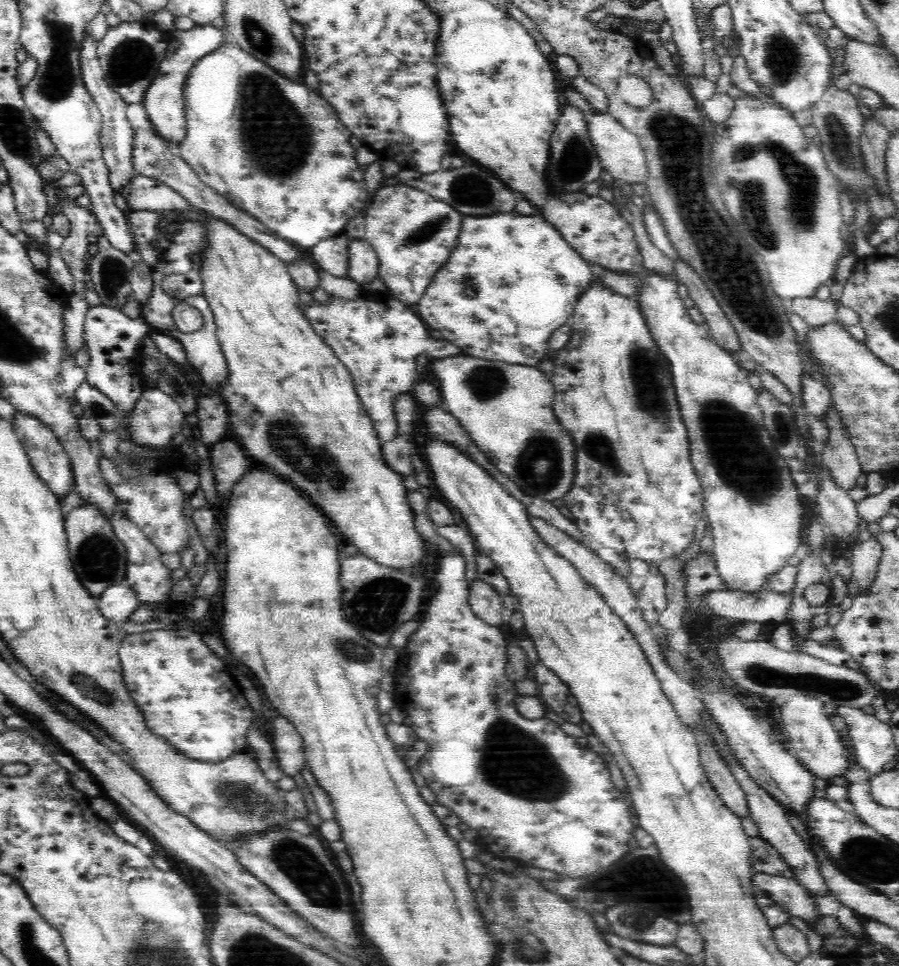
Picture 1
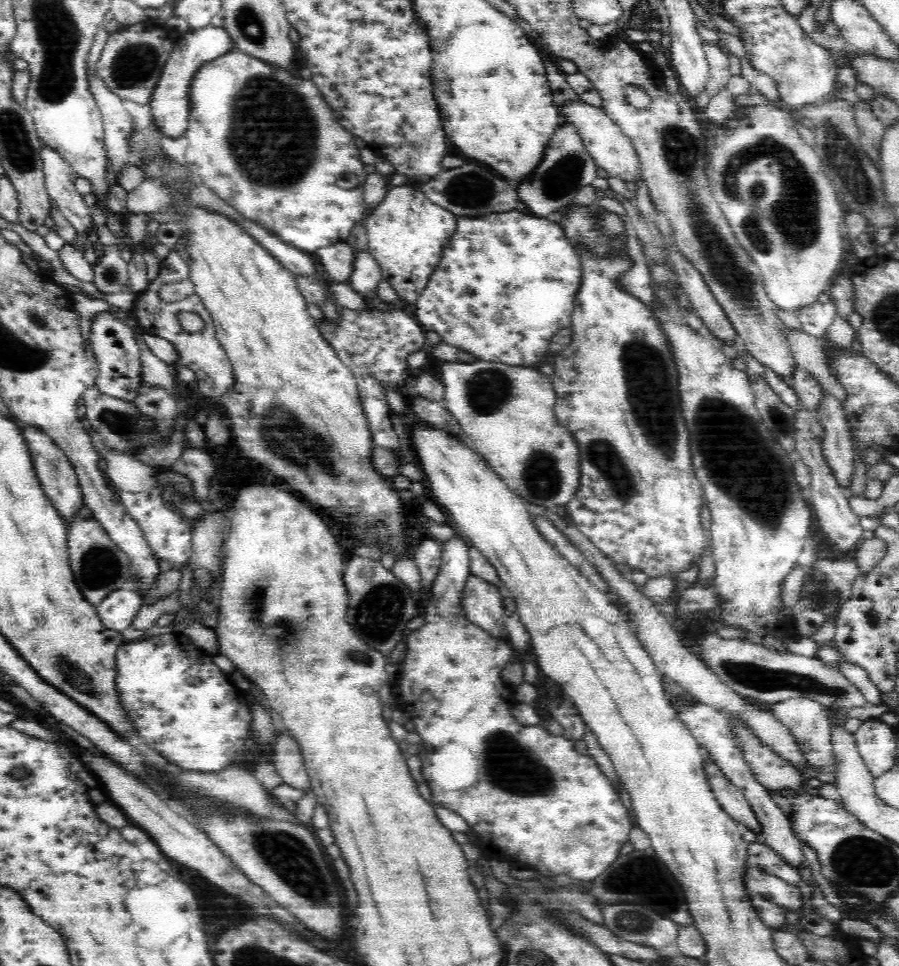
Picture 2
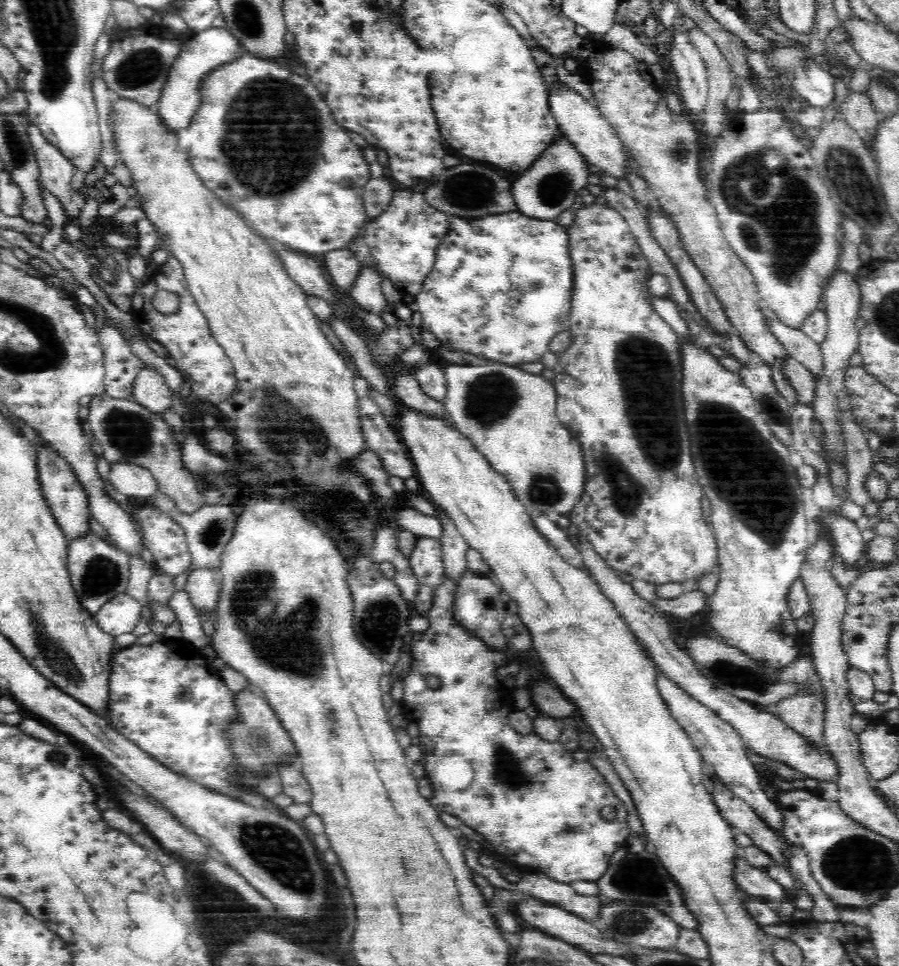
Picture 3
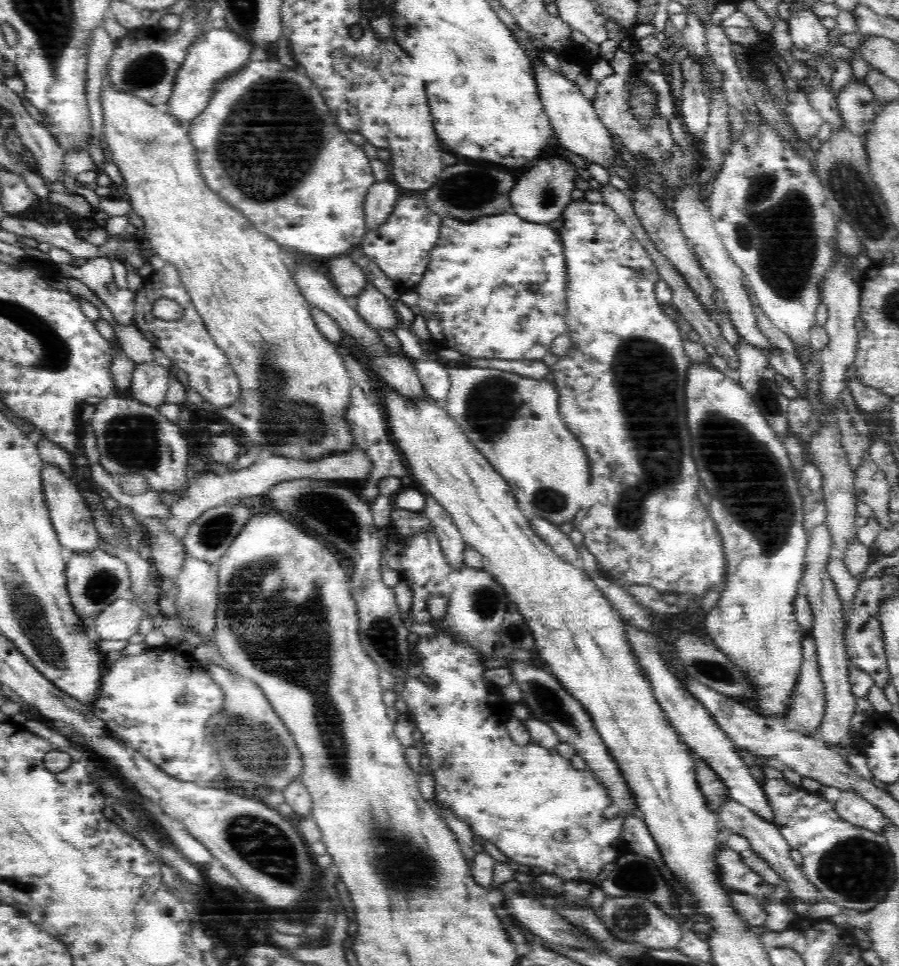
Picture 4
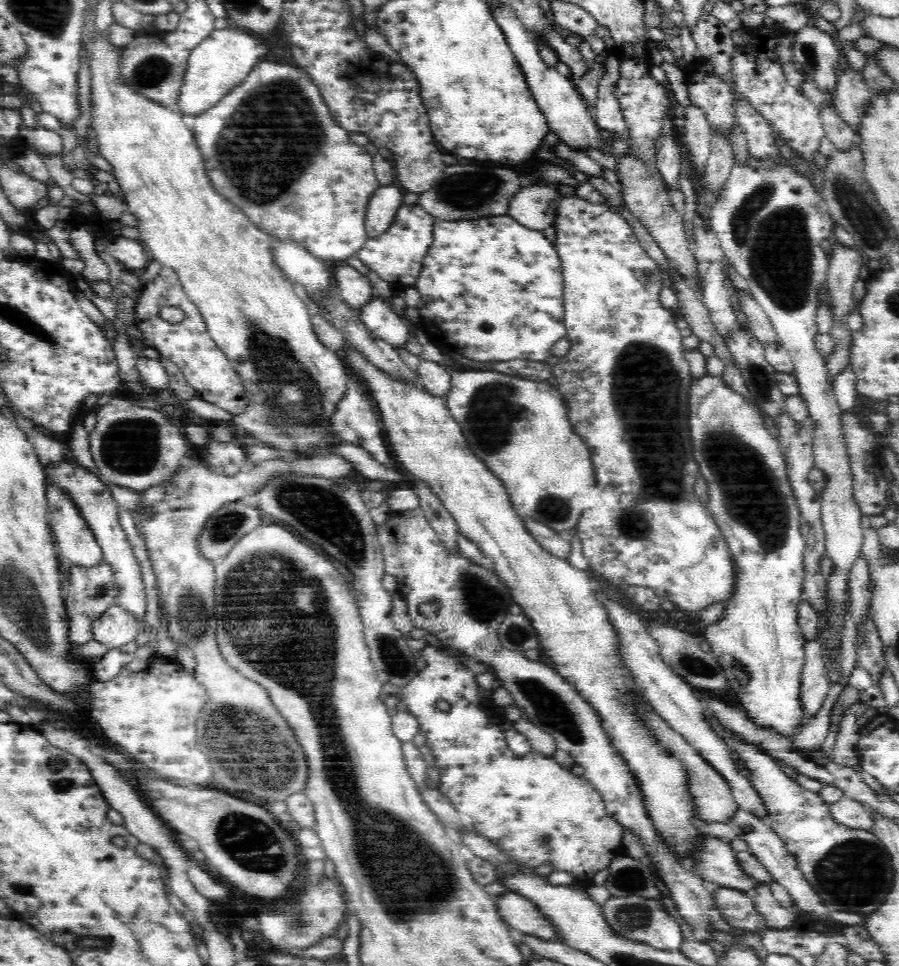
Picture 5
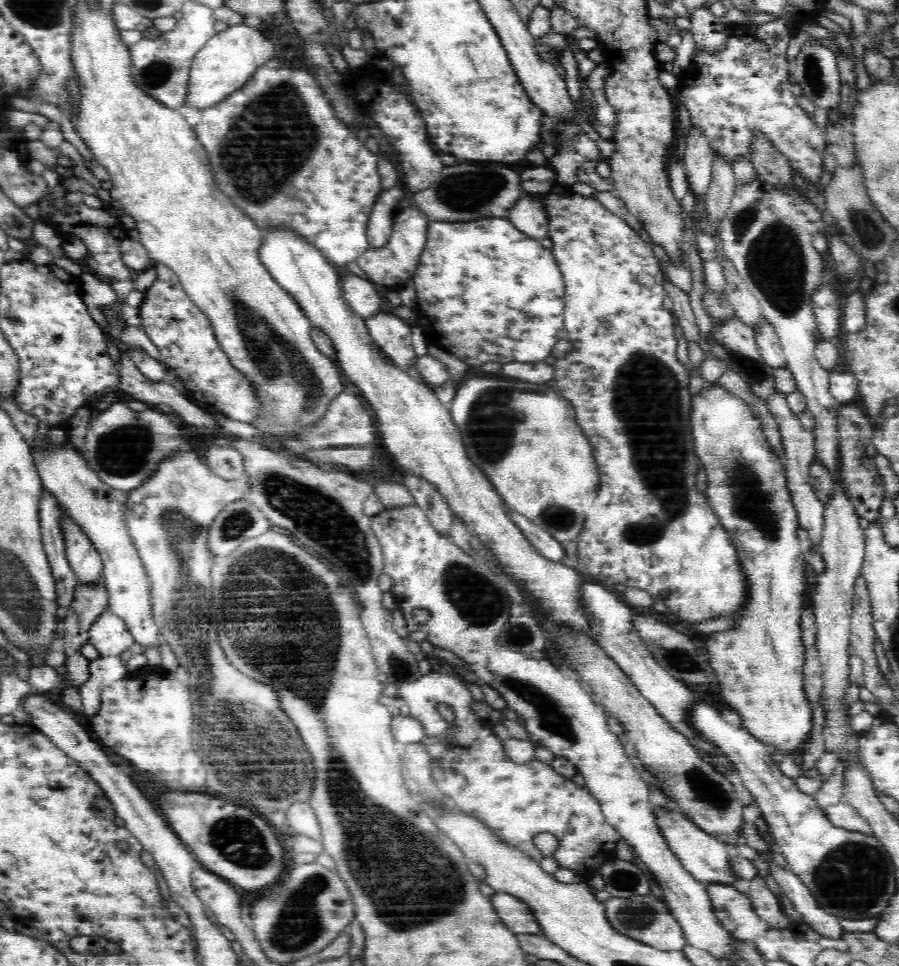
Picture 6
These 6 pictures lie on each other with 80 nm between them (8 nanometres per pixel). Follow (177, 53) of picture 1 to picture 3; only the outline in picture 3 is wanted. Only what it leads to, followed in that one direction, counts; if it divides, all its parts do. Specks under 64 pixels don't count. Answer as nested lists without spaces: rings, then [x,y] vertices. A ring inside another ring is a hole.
[[[210,27],[200,32],[192,32],[190,38],[182,44],[179,58],[171,66],[166,84],[162,88],[162,96],[156,104],[162,123],[170,131],[177,132],[186,128],[202,104],[202,95],[199,94],[198,88],[205,75],[243,56],[245,52],[238,39],[225,27]]]

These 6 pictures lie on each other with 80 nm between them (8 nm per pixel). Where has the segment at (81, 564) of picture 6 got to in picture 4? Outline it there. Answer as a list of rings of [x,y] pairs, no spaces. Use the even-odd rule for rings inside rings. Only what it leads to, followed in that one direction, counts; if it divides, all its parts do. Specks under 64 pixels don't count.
[[[44,465],[42,475],[42,486],[45,496],[45,503],[49,508],[50,518],[53,527],[60,538],[62,545],[65,545],[69,554],[75,551],[91,551],[100,548],[99,535],[96,530],[89,504],[83,498],[79,488],[69,480],[67,474],[60,471],[60,468]]]

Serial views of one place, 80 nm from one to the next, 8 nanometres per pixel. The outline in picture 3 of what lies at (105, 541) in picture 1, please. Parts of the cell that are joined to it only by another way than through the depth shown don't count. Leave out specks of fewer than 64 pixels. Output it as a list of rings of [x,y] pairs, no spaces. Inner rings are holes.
[[[92,531],[69,542],[67,568],[75,595],[81,601],[82,608],[92,616],[114,596],[126,593],[129,582],[129,556],[120,548],[115,549],[112,544],[99,539]]]

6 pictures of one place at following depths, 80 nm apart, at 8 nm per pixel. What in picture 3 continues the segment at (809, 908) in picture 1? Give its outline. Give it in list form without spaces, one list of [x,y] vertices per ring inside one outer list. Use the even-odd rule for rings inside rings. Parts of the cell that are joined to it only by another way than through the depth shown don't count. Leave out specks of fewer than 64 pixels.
[[[738,857],[736,868],[736,880],[738,889],[741,889],[749,897],[770,898],[770,902],[778,907],[778,902],[784,902],[786,889],[774,878],[768,877],[759,868],[754,868],[744,859]]]

